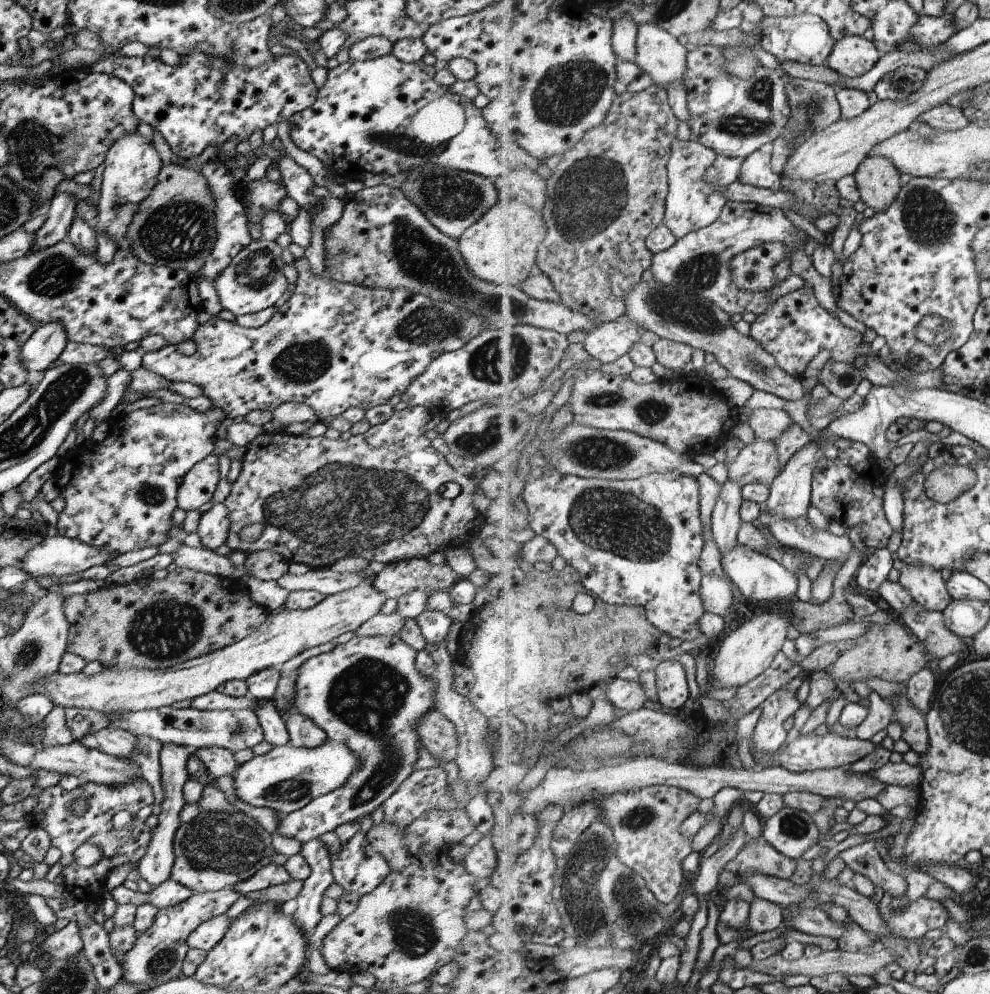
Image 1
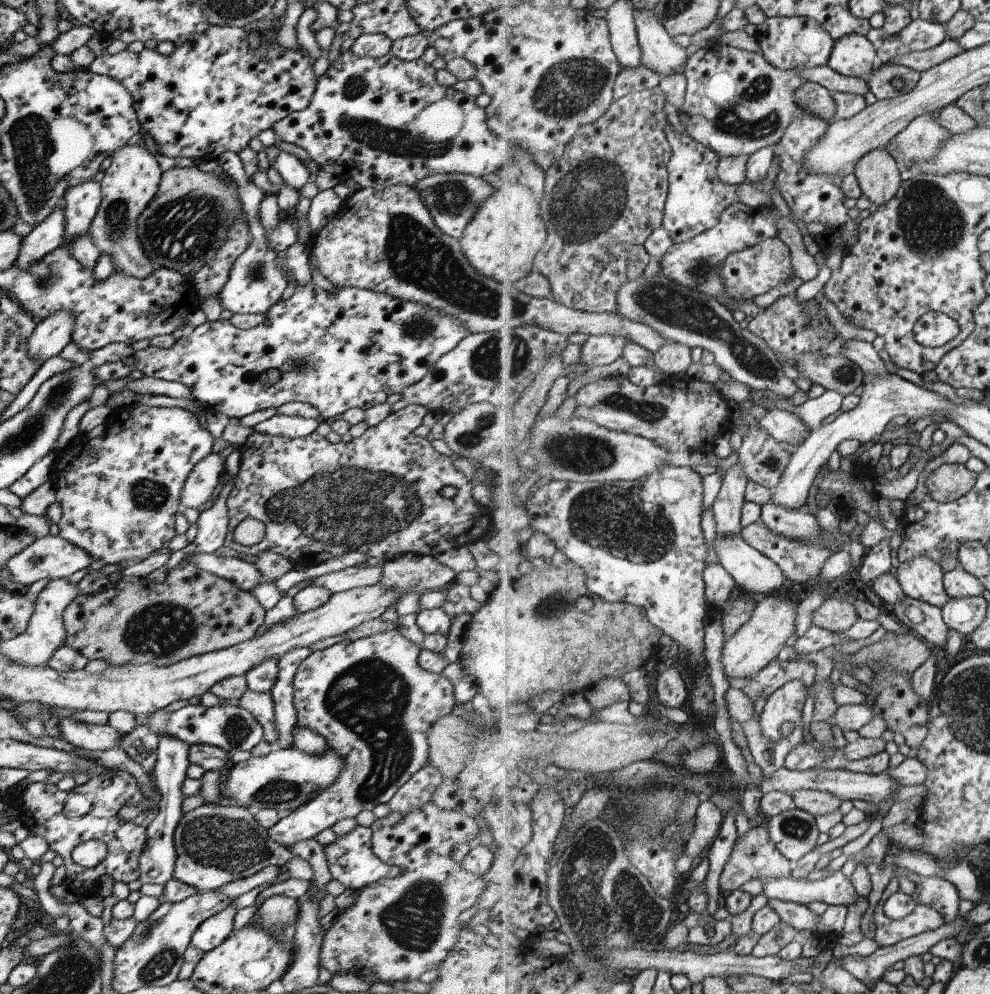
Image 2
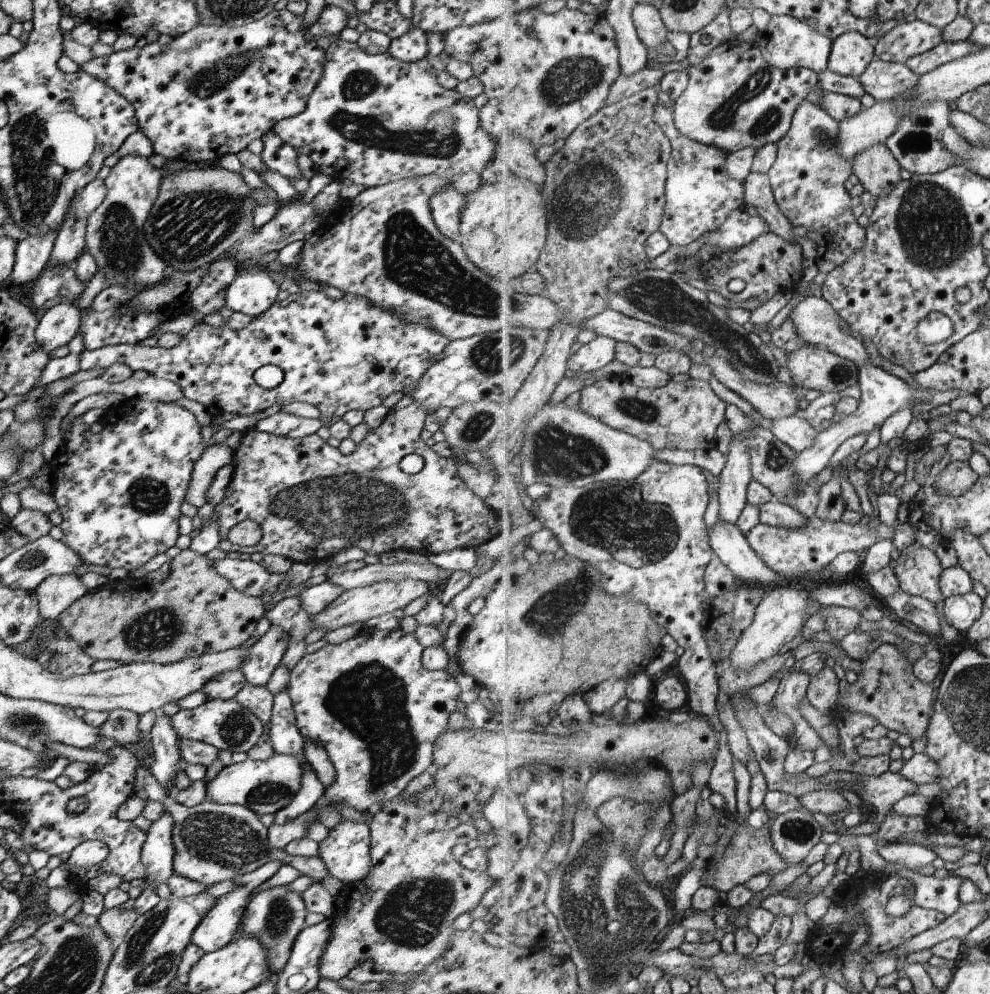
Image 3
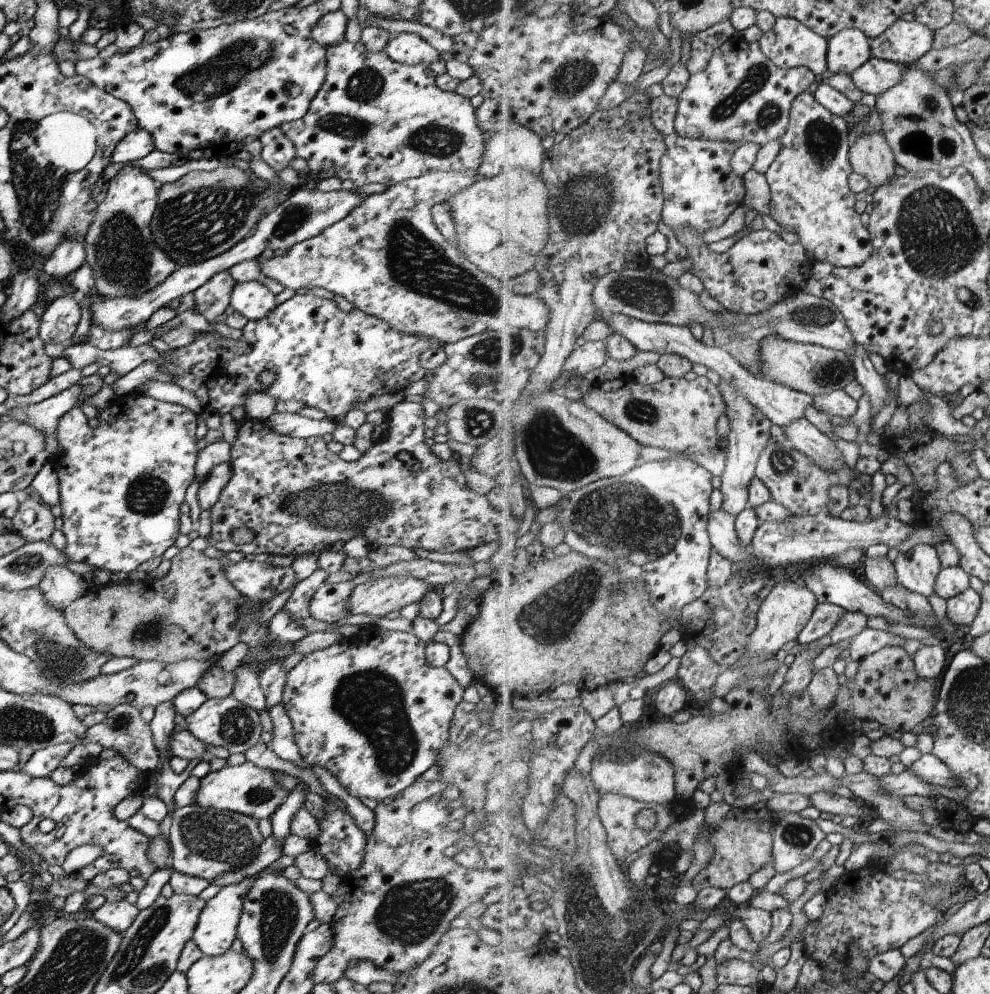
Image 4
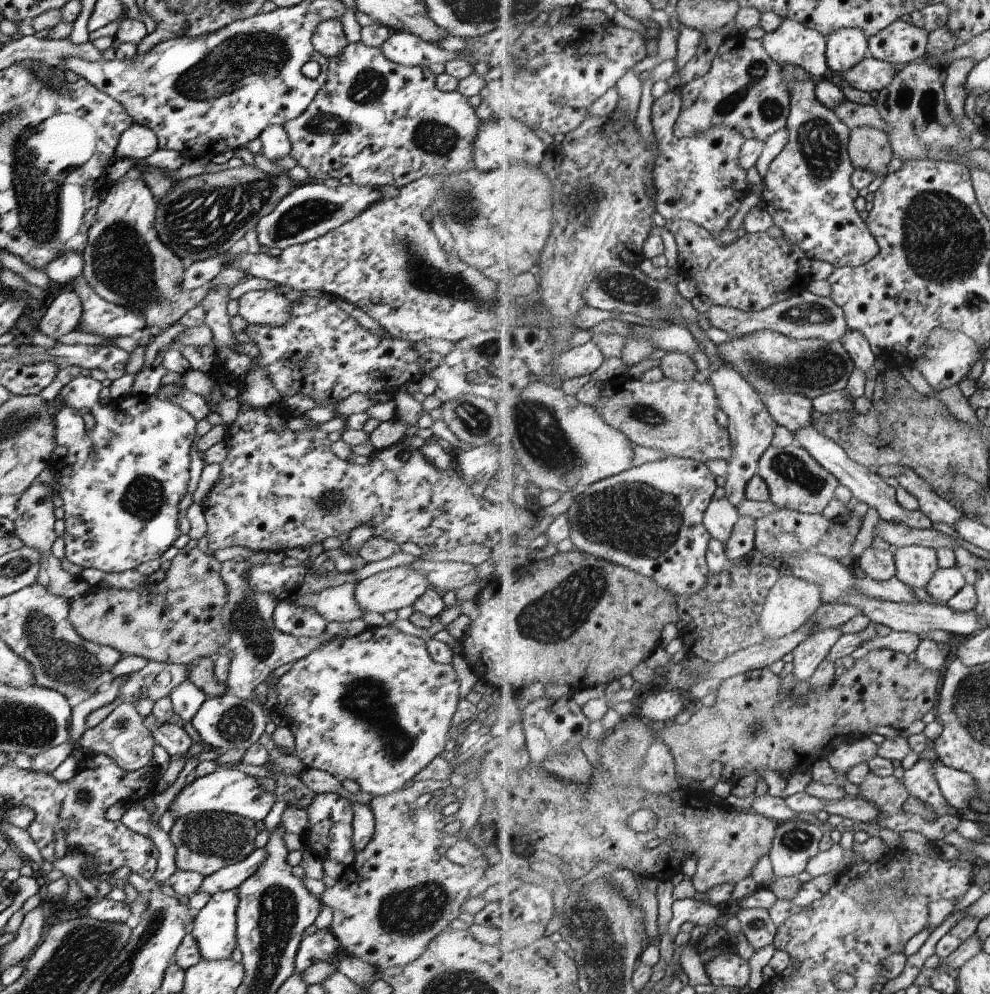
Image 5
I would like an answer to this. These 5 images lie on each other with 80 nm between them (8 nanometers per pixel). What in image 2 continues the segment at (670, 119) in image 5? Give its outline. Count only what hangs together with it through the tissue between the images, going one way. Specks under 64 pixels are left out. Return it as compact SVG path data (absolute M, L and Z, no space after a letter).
M675 126L668 128L667 136L672 144L672 157L668 164L670 185L664 227L676 245L680 245L717 226L725 210L739 203L740 198L737 185L720 179L718 170L722 158L716 150L697 142L687 132L679 132Z

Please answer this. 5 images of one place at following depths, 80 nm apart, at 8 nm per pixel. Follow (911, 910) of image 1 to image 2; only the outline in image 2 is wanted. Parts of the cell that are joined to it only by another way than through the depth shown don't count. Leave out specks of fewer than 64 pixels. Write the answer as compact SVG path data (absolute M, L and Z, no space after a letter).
M893 877L880 896L872 920L873 939L881 947L896 945L909 937L935 930L945 924L945 917L932 906L918 903L912 913L902 919L891 919L885 914L885 902L891 894L900 892L899 880Z

